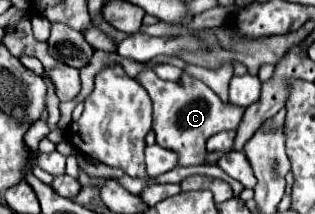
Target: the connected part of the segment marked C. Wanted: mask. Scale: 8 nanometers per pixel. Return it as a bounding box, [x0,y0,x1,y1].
[136,71,246,167]

